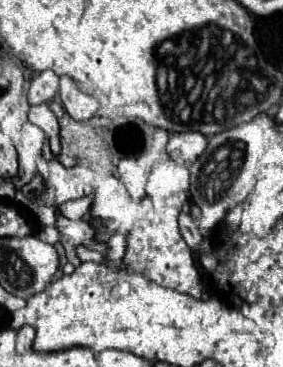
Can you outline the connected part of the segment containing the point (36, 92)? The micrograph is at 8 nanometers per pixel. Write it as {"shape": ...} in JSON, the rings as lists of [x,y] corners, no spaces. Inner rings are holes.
{"shape":[[[42,71],[30,83],[28,103],[30,105],[48,103],[54,99],[56,93],[58,93],[58,75],[54,71]]]}

